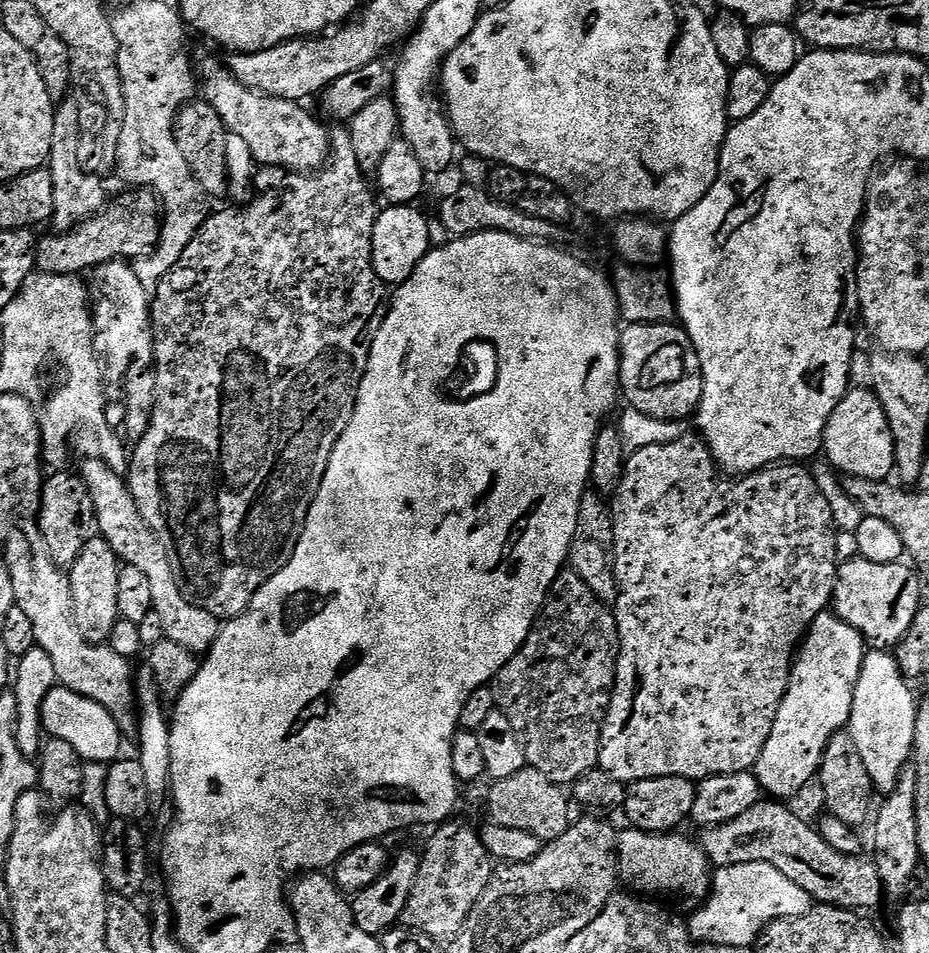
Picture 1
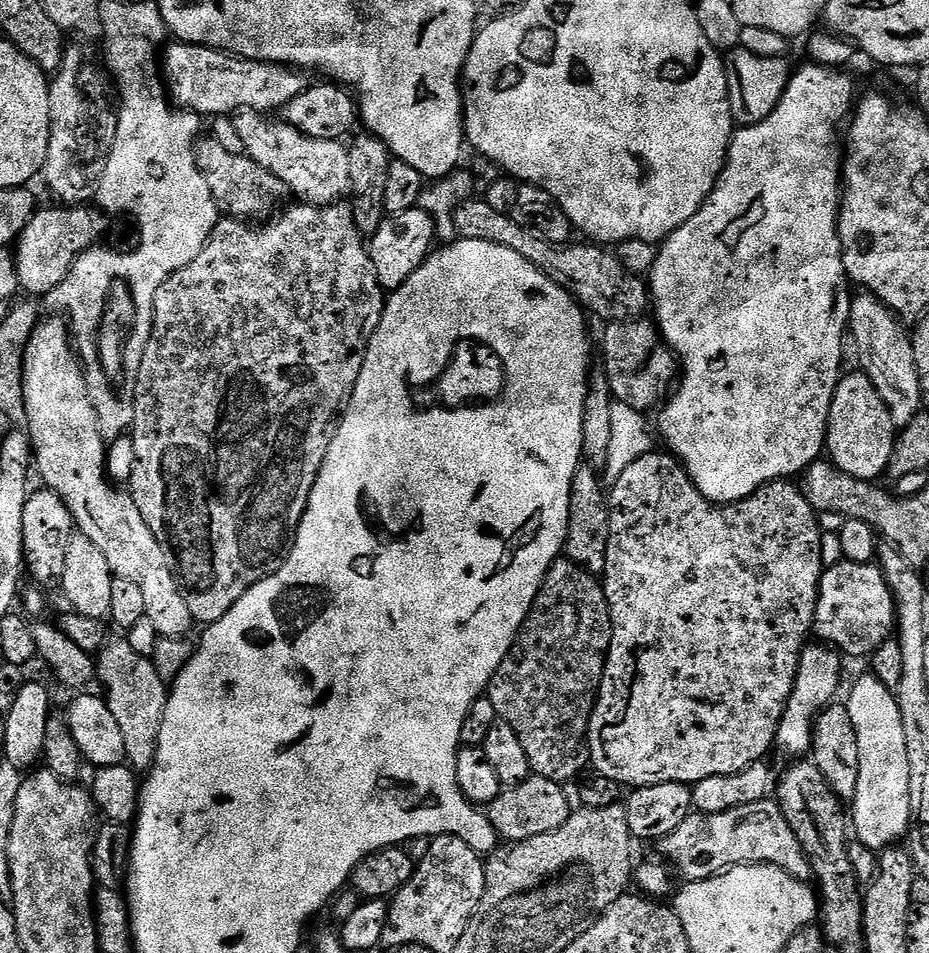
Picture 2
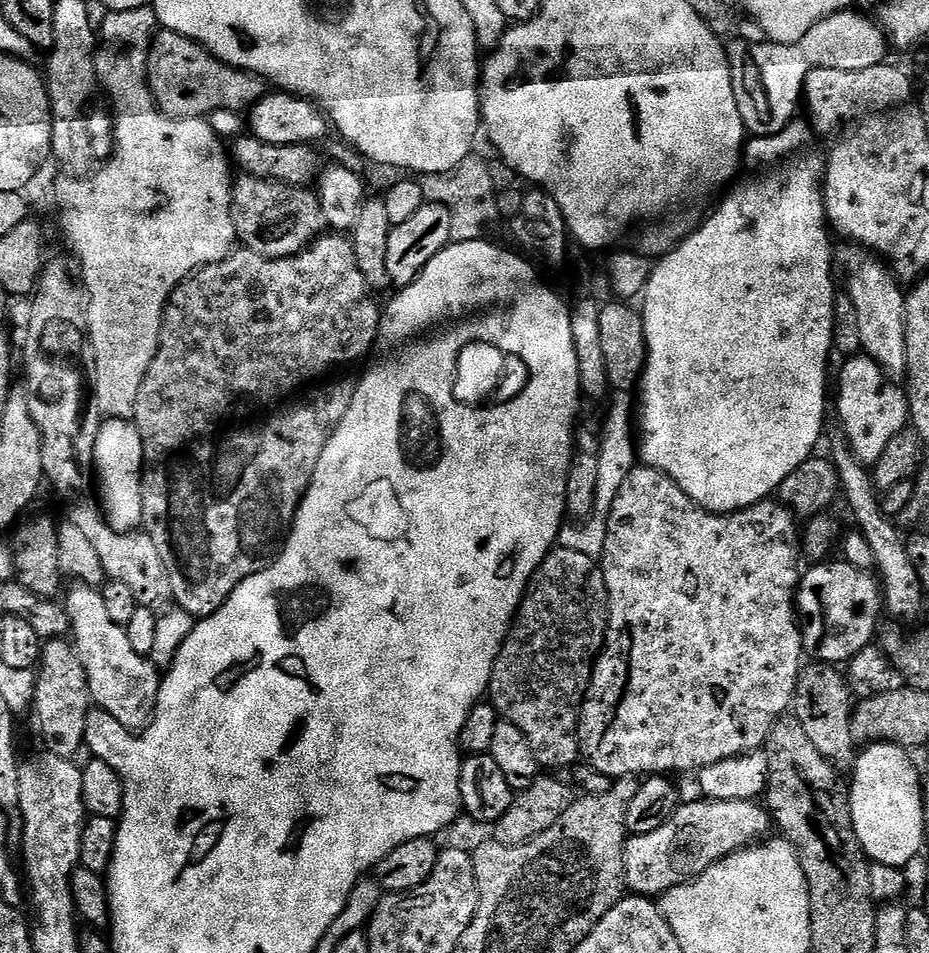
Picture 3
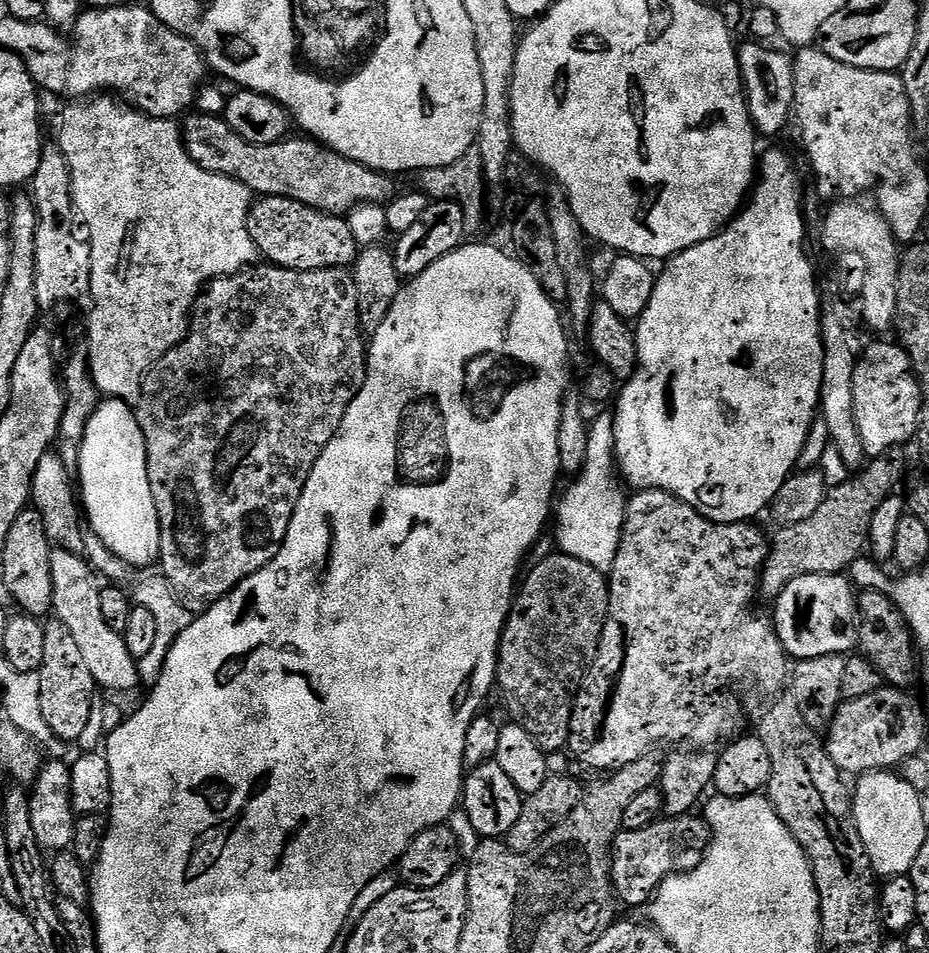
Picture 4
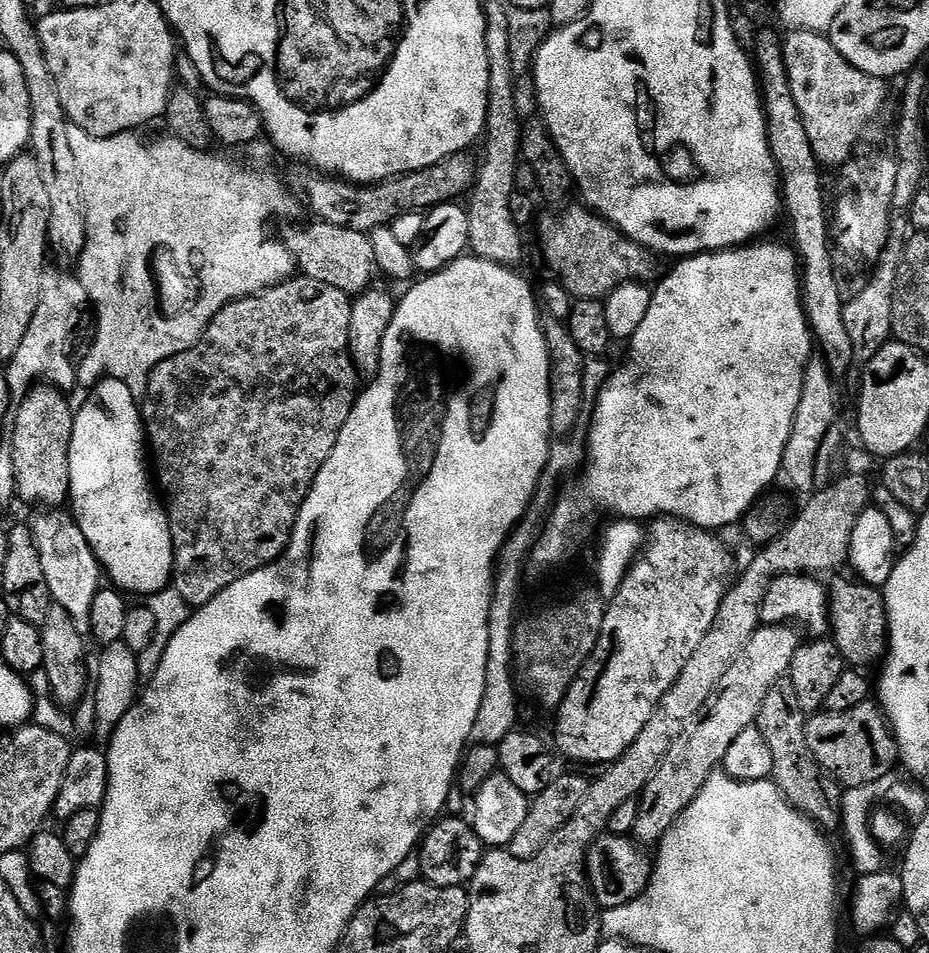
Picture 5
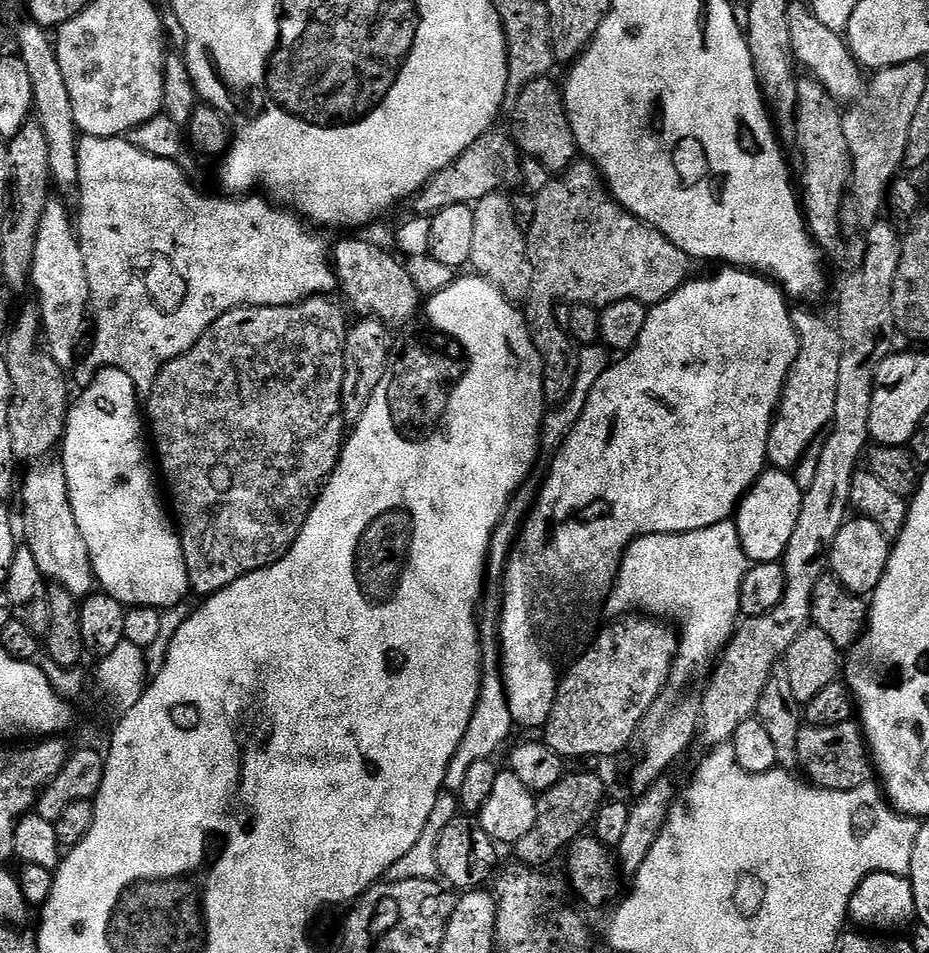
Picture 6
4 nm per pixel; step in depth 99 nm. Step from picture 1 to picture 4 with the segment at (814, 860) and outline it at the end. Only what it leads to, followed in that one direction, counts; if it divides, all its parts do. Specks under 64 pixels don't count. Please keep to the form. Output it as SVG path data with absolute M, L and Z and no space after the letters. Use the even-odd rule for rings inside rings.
M696 814L661 818L642 830L621 830L612 844L612 888L617 901L632 908L647 905L666 878L697 868L709 843L708 821Z

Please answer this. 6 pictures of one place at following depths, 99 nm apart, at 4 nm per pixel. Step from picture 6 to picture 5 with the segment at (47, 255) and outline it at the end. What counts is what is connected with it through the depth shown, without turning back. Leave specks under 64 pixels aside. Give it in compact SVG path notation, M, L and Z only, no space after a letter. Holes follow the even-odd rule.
M75 275L51 277L50 282L45 283L42 290L42 298L38 302L38 314L30 321L30 327L26 334L26 339L22 342L22 347L14 353L14 358L7 361L6 371L8 373L8 391L13 397L22 398L30 389L43 382L51 384L54 388L59 388L61 392L71 393L72 387L78 384L78 364L72 361L72 339L76 336L76 327L80 324L80 319L84 316L84 307L89 307L88 292L84 284Z

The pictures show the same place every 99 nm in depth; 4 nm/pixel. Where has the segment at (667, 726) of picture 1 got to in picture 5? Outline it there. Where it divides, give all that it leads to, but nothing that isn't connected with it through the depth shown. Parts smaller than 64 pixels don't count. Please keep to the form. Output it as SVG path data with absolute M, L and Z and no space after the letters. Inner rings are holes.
M662 516L653 519L647 525L646 539L638 559L634 561L632 569L626 574L618 594L607 601L598 642L594 646L590 658L584 663L582 670L574 678L566 698L561 702L560 707L555 709L557 744L555 744L555 747L558 749L558 752L558 747L560 747L561 754L569 756L572 760L581 760L584 764L607 766L613 764L632 745L634 738L638 738L638 734L642 734L642 726L646 726L646 722L650 722L650 714L654 714L658 702L662 702L662 694L666 694L666 690L670 690L670 686L676 684L678 674L682 674L686 662L690 662L690 654L694 654L694 650L698 650L702 638L706 638L710 626L714 626L714 618L718 614L720 604L723 602L724 596L728 593L729 587L734 580L732 568L734 569L733 549L725 544L715 531L697 528L695 524L689 524L687 520L678 520L674 516Z

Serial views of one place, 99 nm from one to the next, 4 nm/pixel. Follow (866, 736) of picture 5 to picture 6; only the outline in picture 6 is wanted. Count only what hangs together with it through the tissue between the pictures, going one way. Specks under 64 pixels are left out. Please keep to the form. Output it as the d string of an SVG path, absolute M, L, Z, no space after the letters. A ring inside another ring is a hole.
M856 722L838 726L808 724L801 727L796 747L796 762L799 771L804 771L803 775L819 789L842 790L843 792L854 790L858 786L869 783L874 776L874 765L868 751L868 741L864 738L863 728Z

